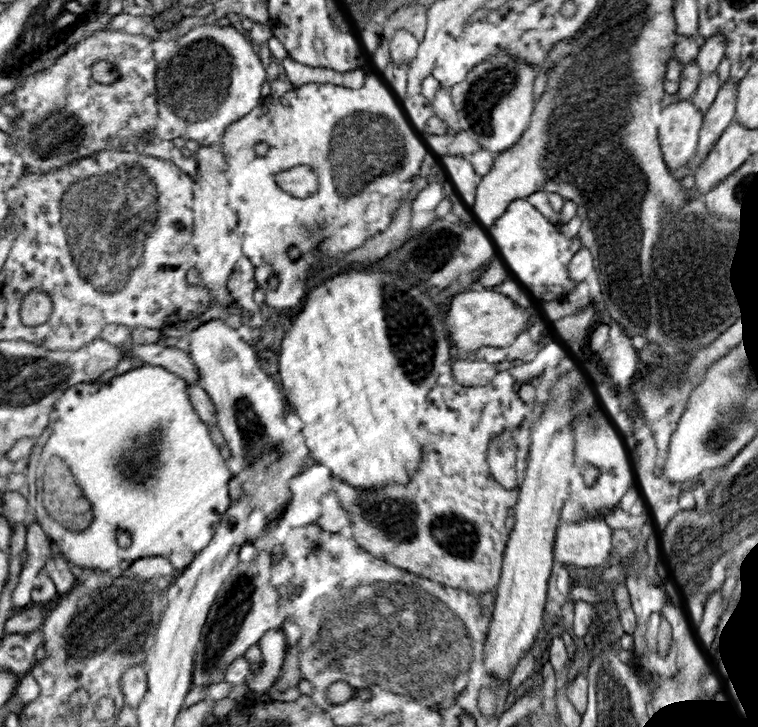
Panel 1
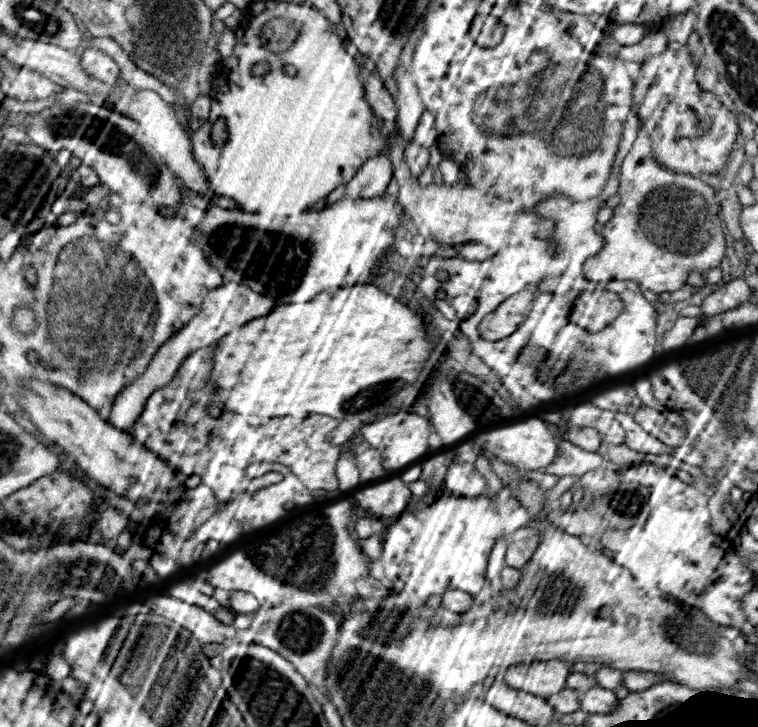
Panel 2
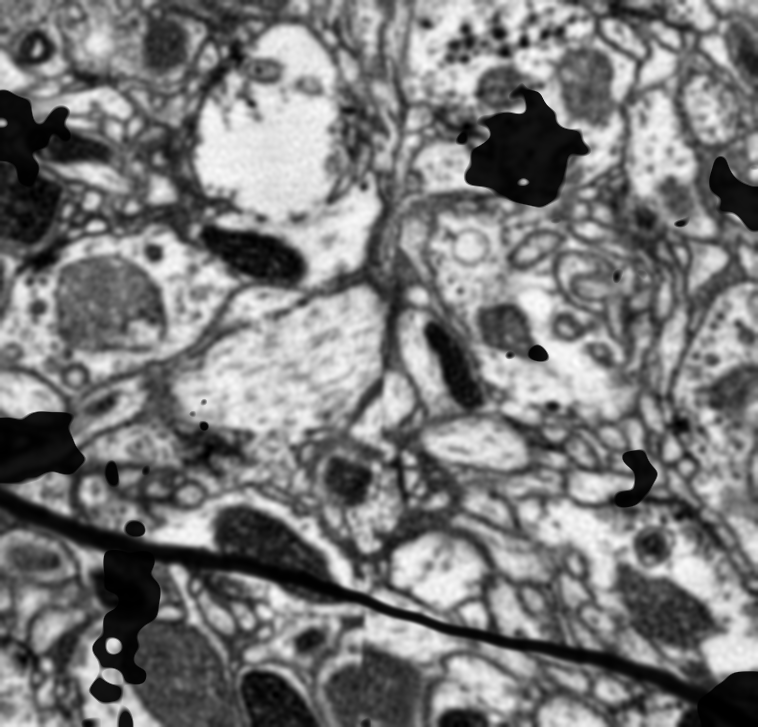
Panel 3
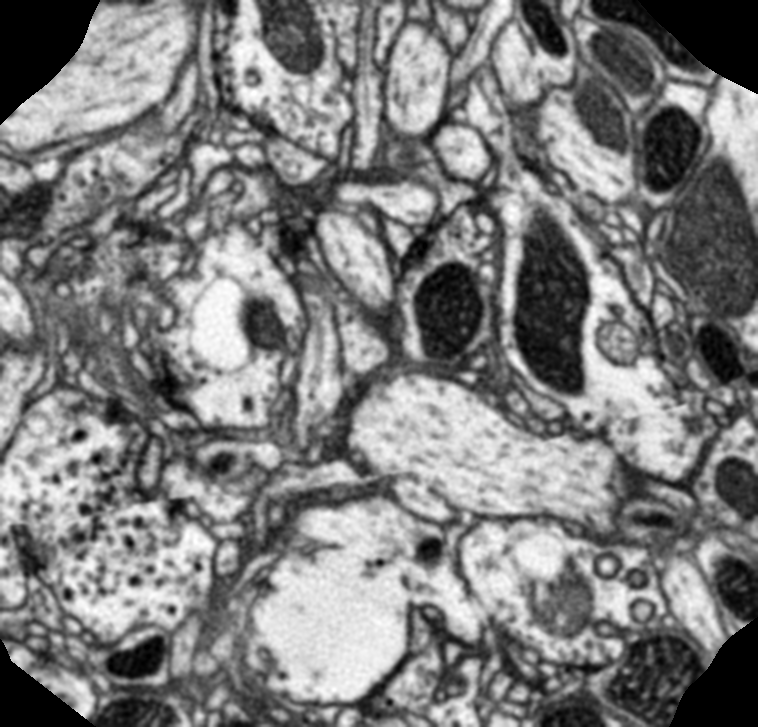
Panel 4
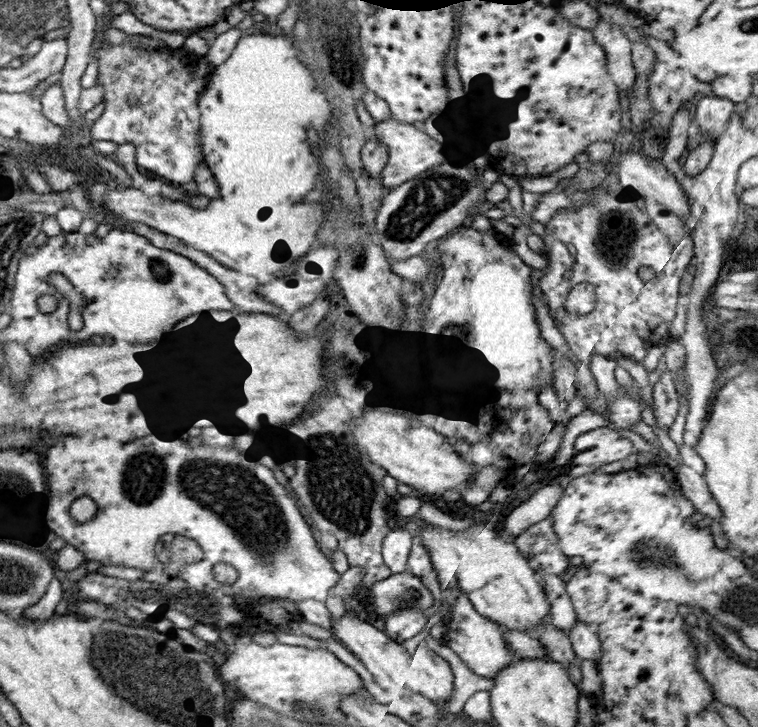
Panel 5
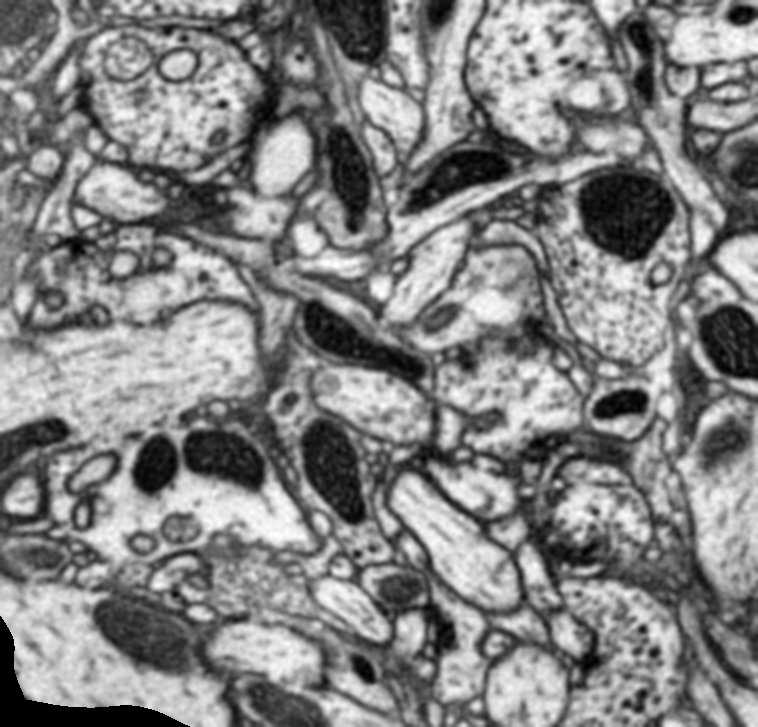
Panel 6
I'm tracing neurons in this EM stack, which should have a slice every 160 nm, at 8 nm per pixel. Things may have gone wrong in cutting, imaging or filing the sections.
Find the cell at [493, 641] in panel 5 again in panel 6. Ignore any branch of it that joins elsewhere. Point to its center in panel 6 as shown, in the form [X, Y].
[461, 668]

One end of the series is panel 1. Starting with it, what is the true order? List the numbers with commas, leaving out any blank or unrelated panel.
1, 2, 3, 4, 5, 6

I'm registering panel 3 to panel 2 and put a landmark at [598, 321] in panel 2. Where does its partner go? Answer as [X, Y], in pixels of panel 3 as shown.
[599, 299]

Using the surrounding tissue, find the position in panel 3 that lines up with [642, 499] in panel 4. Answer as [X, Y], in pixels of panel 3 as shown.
[93, 431]

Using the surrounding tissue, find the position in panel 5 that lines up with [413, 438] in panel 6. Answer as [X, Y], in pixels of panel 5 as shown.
[417, 468]

